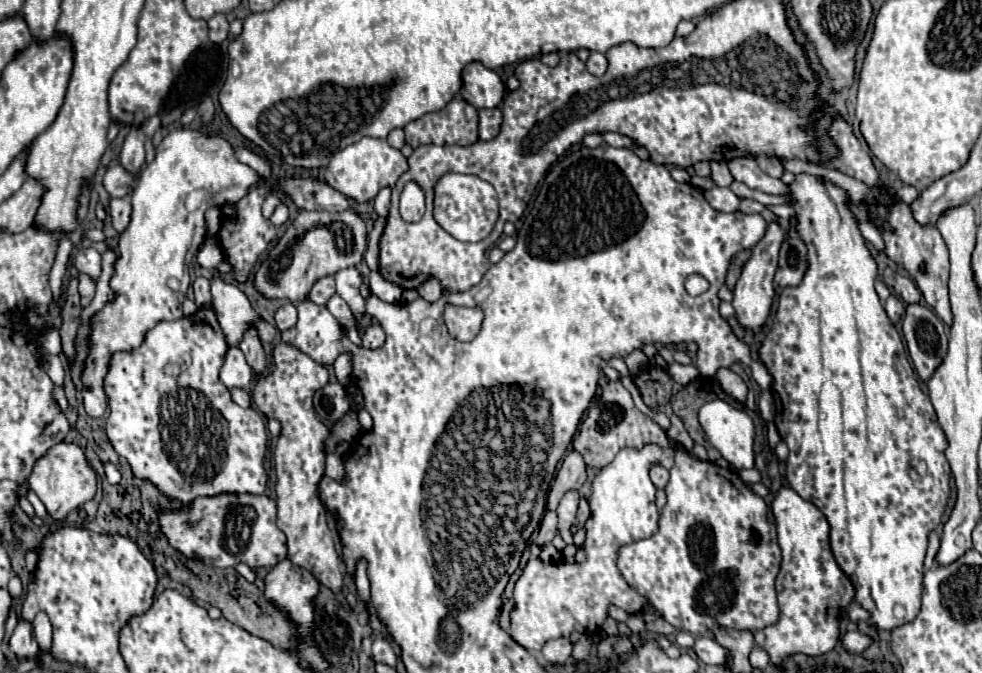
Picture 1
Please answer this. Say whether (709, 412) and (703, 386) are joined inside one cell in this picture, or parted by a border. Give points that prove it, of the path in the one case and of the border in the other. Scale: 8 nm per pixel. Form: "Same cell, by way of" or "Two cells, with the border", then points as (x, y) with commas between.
Two cells, with the border (721, 456), (718, 449), (710, 443), (708, 436), (700, 425), (700, 407), (704, 403), (709, 403), (716, 399), (727, 401), (735, 407), (738, 406)

